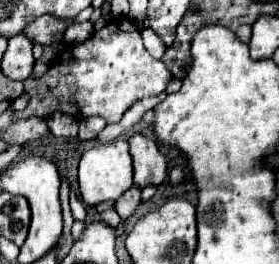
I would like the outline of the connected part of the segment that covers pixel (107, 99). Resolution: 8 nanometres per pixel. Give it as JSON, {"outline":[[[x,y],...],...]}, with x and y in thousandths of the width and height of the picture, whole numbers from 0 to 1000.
{"outline":[[[459,68],[423,76],[423,83],[394,83],[373,106],[358,106],[351,121],[337,121],[308,159],[294,159],[287,174],[244,182],[237,205],[215,205],[179,265],[129,311],[122,288],[86,303],[86,341],[108,356],[108,394],[93,402],[93,417],[65,424],[57,447],[108,447],[108,439],[165,439],[165,432],[194,432],[208,424],[237,424],[258,439],[366,439],[387,470],[430,462],[430,447],[444,439],[444,424],[495,379],[509,371],[538,371],[559,364],[573,348],[588,348],[588,333],[602,326],[602,311],[616,303],[609,265],[588,250],[581,227],[545,220],[509,167],[509,136],[502,114],[487,106],[487,91]]]}

